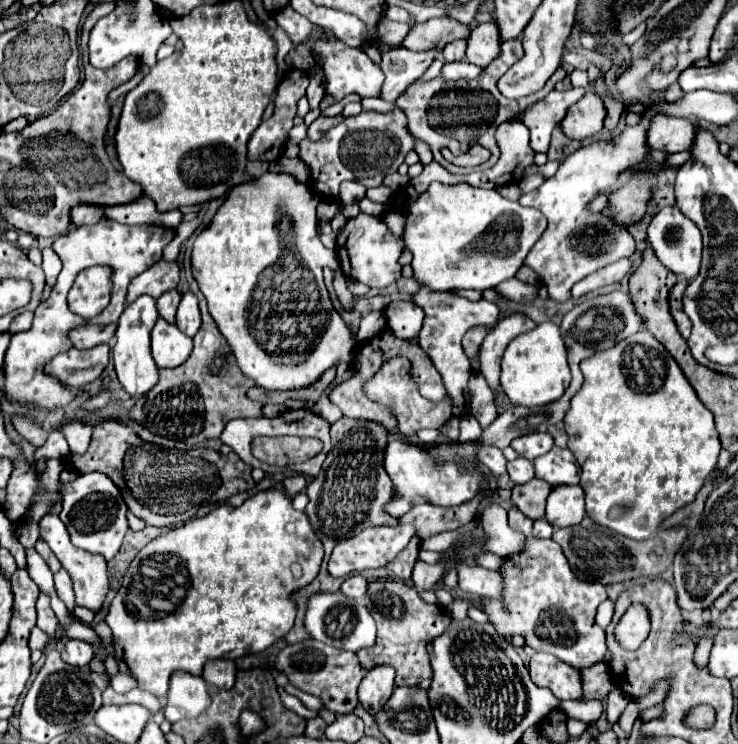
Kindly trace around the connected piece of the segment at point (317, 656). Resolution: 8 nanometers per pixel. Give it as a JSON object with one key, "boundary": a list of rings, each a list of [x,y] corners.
{"boundary":[[[306,641],[288,645],[276,659],[276,669],[284,673],[292,685],[298,689],[320,697],[326,709],[334,711],[336,715],[352,713],[358,707],[358,685],[364,677],[364,669],[358,663],[356,653],[342,651],[320,641]]]}

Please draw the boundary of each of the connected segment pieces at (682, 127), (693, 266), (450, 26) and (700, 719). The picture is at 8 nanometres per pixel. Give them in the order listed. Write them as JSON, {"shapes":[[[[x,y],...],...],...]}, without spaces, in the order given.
{"shapes":[[[[656,113],[650,119],[646,141],[650,149],[676,153],[676,151],[688,151],[694,141],[694,135],[696,135],[696,125],[692,121]]],[[[678,205],[664,207],[660,213],[652,217],[652,223],[648,225],[648,241],[654,247],[656,257],[662,265],[666,265],[670,271],[674,271],[678,277],[684,277],[686,281],[694,279],[700,269],[700,255],[702,255],[702,237],[694,221],[686,219],[686,215],[678,209]]],[[[452,17],[430,19],[422,25],[412,25],[402,45],[412,51],[430,51],[430,49],[442,51],[454,39],[468,39],[470,31],[472,31],[470,27],[462,25]]],[[[694,707],[686,723],[690,723],[690,727],[708,727],[710,723],[714,723],[714,711],[710,711],[708,707]]]]}

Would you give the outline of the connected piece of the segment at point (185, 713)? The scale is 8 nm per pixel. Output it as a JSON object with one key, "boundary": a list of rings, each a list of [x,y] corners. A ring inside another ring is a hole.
{"boundary":[[[176,671],[170,677],[170,689],[166,699],[166,719],[176,723],[180,719],[192,719],[210,707],[210,695],[202,677]]]}

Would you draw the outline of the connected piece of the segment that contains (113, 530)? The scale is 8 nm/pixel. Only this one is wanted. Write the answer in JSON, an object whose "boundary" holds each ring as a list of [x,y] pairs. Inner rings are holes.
{"boundary":[[[92,471],[80,475],[76,481],[68,485],[60,485],[60,493],[64,499],[62,503],[64,509],[60,513],[60,519],[66,523],[72,543],[76,547],[82,547],[84,551],[100,553],[106,559],[112,559],[118,553],[122,539],[128,531],[128,521],[126,521],[128,507],[114,481],[104,473]]]}

